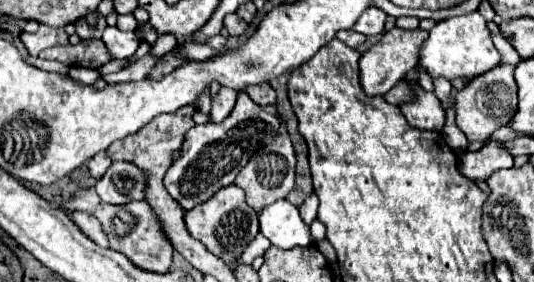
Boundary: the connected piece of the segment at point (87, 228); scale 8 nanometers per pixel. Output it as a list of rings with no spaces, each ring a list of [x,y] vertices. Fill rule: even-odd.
[[[74,212],[70,216],[80,226],[80,230],[84,230],[84,234],[88,234],[88,238],[92,238],[94,242],[98,242],[98,246],[110,246],[108,244],[108,236],[106,236],[102,224],[94,216],[88,216],[84,212]]]

